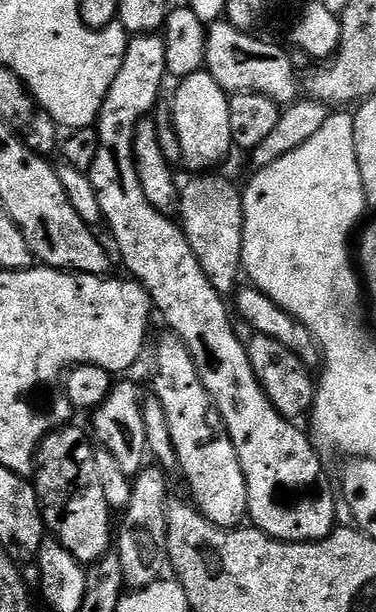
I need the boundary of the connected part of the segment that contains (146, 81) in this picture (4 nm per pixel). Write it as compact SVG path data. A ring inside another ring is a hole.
M157 33L130 38L123 65L119 65L119 73L115 73L111 89L107 89L107 97L99 109L95 124L98 153L94 159L91 178L95 185L95 193L99 197L101 217L106 224L109 222L109 231L113 234L128 271L132 274L130 276L148 293L154 310L163 315L170 326L169 329L187 345L196 363L200 380L203 381L208 395L212 397L213 405L224 421L229 436L233 438L235 453L239 457L239 465L247 481L247 515L252 526L259 531L267 532L273 539L282 539L288 543L314 543L325 539L333 531L337 523L338 505L338 500L333 499L334 484L333 487L329 484L329 479L325 476L325 467L317 456L318 448L311 442L308 434L305 436L297 428L296 422L284 419L271 405L270 399L261 390L259 381L251 369L249 352L233 327L224 303L226 300L212 286L200 268L182 228L174 220L173 224L168 214L161 214L148 203L143 186L140 185L140 173L136 171L136 161L133 157L133 138L141 119L146 118L162 98L161 86L164 85L165 79L167 80L164 38Z

